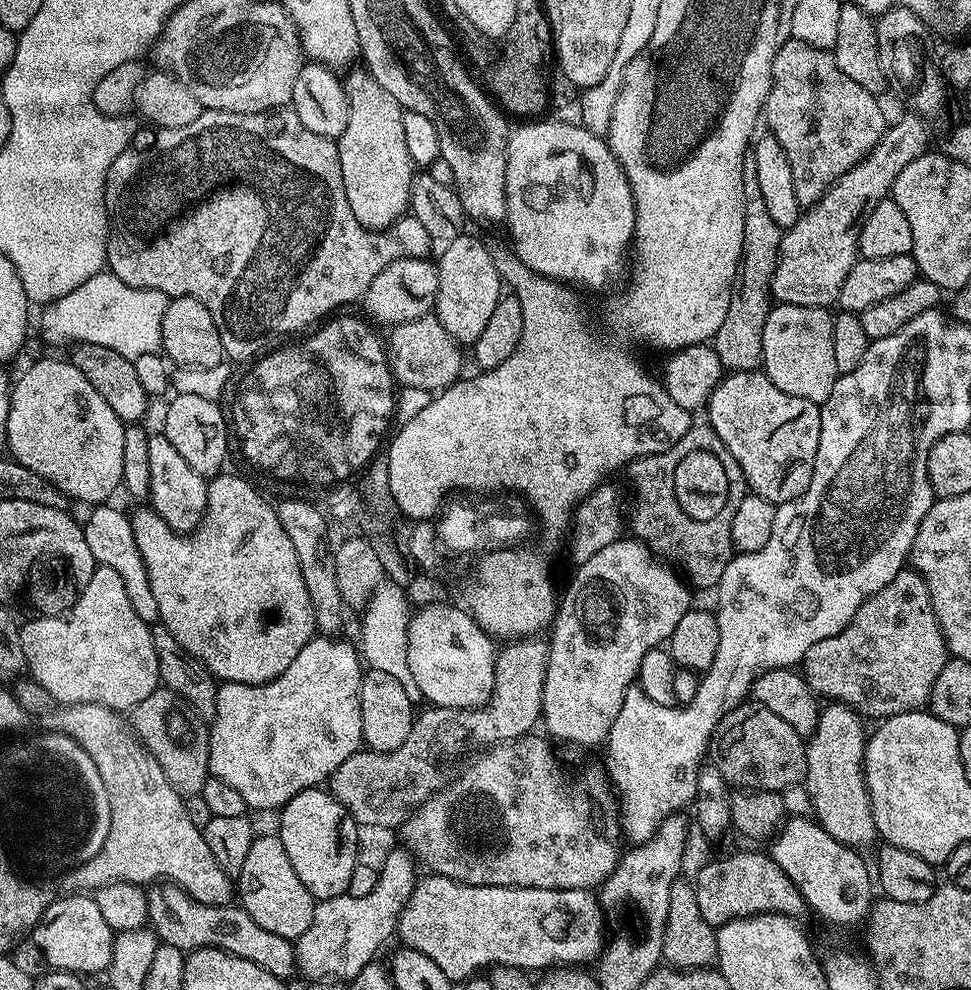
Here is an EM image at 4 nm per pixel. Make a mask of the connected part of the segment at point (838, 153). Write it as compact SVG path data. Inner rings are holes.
M788 39L778 50L778 54L772 59L772 89L768 95L768 101L764 103L763 119L768 120L770 134L774 138L778 138L778 142L782 142L782 150L786 150L786 158L790 162L790 174L794 174L794 194L798 198L798 202L802 206L811 206L817 204L824 197L833 182L840 176L846 174L846 170L850 170L856 164L862 162L874 150L875 146L885 134L886 121L884 122L884 112L880 109L880 104L873 93L862 90L862 86L858 86L858 82L853 82L846 74L842 74L842 70L838 70L838 62L835 55L829 49L815 48L801 40Z

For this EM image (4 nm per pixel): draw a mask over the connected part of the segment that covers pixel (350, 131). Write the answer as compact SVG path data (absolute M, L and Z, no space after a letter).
M359 70L346 80L348 93L348 117L346 130L338 138L338 158L342 162L342 182L346 186L346 202L354 210L354 218L362 222L364 228L383 230L396 223L410 208L414 165L410 150L406 147L406 137L402 127L402 118L406 109L378 82L367 70Z

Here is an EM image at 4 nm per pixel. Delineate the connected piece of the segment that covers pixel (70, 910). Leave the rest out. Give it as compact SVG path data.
M88 894L64 895L53 900L51 906L42 914L31 934L31 943L36 943L36 948L44 955L44 960L48 963L45 965L49 969L61 968L81 974L107 973L114 933L110 926L106 926L106 918L102 918L98 902Z

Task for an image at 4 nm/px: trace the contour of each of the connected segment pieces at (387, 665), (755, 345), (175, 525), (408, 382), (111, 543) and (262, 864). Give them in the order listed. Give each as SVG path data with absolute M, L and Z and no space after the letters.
M387 578L381 582L368 603L368 607L363 611L364 621L360 624L358 648L368 668L383 670L385 674L394 674L394 678L402 682L402 690L406 690L408 697L416 702L421 699L421 694L418 690L418 682L414 680L414 674L410 674L408 661L410 607L408 608L408 596L404 592L407 591L403 584L396 584Z
M749 150L742 162L742 190L744 191L744 229L742 230L742 254L738 269L738 282L732 286L730 310L726 310L726 318L722 318L722 326L718 326L714 337L714 347L721 359L721 366L728 372L755 372L763 365L762 330L766 326L768 311L774 306L772 298L772 275L776 262L780 258L780 237L782 230L774 218L770 218L770 210L766 210L766 202L762 202L762 190L758 190L758 169L754 162L754 154Z
M163 434L150 435L149 457L150 507L176 532L191 533L192 529L200 524L200 517L203 516L204 507L208 504L208 480L202 474L197 474L182 459L182 454L174 450L170 438L166 438Z
M429 314L422 318L414 318L414 322L402 322L395 325L389 332L392 333L389 334L388 340L386 336L386 355L388 367L392 370L393 381L397 385L413 388L415 392L435 394L461 379L460 367L464 364L463 358L460 357L461 345L457 344L450 334L446 334L446 328L442 326L442 322L436 315Z
M105 502L93 507L88 521L83 521L86 546L90 546L90 554L94 554L99 566L110 566L122 578L122 586L126 586L126 594L130 598L130 606L138 613L138 618L149 626L160 619L158 614L158 601L154 599L154 590L150 590L150 578L146 574L146 566L142 562L142 554L138 554L138 542L134 542L134 530L129 513L119 512L111 508L111 503Z
M257 835L246 854L246 863L243 864L238 877L239 907L243 908L246 914L250 914L250 918L254 918L258 926L270 930L270 934L278 934L294 942L299 936L306 934L306 930L310 930L317 903L310 890L302 886L302 878L298 878L279 835Z

